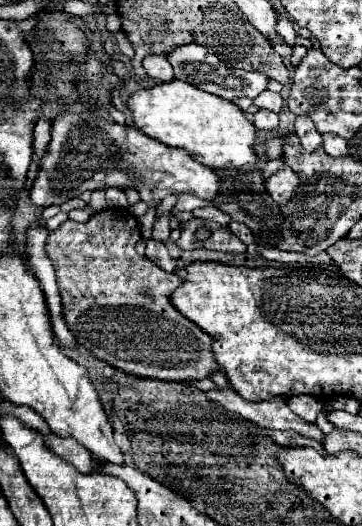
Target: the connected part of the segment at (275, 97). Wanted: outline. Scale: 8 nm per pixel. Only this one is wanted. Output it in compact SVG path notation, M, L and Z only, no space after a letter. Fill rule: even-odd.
M263 91L259 97L253 99L253 105L259 109L269 109L269 111L279 113L283 107L283 97L279 93L273 93L273 91Z

